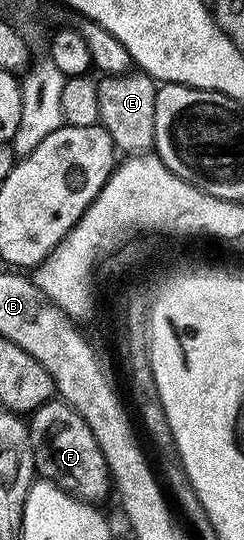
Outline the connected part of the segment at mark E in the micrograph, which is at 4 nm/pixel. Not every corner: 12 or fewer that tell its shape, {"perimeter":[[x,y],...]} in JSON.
{"perimeter":[[148,74],[97,79],[99,123],[119,151],[154,144],[158,86]]}

